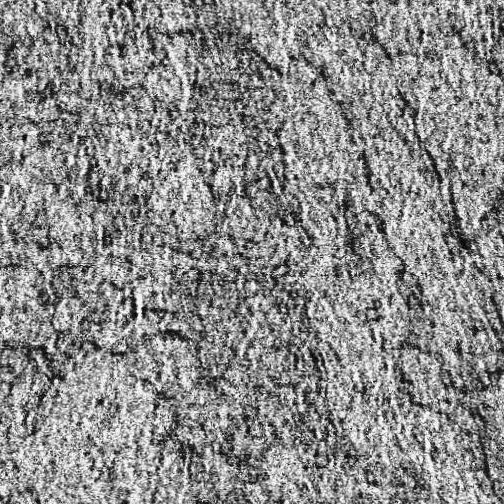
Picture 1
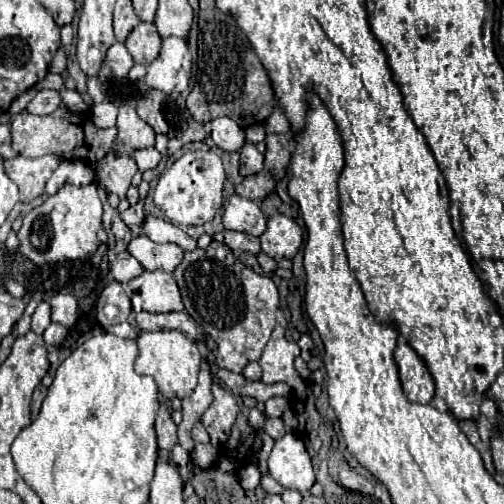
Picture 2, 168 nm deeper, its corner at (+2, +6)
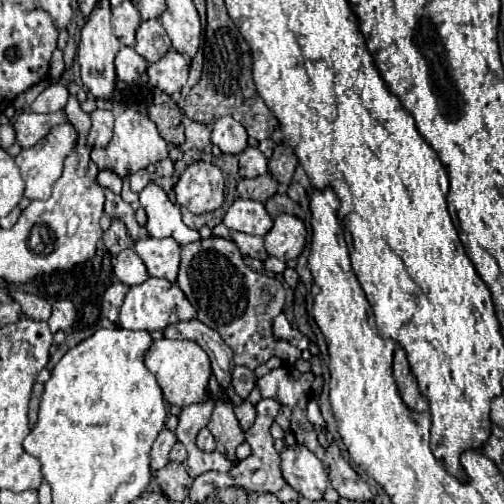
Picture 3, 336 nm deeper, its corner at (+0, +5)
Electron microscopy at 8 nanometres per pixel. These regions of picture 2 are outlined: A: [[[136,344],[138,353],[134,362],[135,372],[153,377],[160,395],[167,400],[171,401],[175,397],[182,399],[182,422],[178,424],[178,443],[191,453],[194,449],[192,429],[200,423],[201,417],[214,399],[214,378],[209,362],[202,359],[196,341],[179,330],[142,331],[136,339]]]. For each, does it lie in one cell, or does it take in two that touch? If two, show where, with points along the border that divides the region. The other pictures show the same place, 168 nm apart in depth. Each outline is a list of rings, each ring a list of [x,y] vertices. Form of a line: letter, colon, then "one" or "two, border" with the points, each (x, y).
A: two, border (202, 359), (199, 365), (196, 386), (190, 394), (181, 398)

